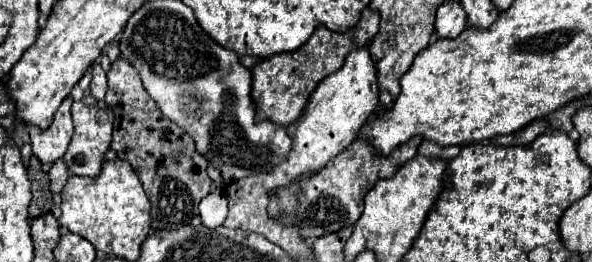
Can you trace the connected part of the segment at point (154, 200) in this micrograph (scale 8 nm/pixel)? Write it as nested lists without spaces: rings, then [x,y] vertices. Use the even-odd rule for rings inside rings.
[[[124,58],[112,62],[104,100],[114,112],[114,138],[110,148],[118,158],[130,162],[138,174],[150,200],[152,232],[176,230],[190,224],[190,220],[198,216],[200,200],[212,190],[212,182],[206,174],[208,162],[200,156],[200,152],[196,152],[192,136],[172,124],[172,120],[164,118],[164,114],[156,108],[156,102],[148,96],[148,92],[144,92],[138,72],[132,70],[132,64]]]

